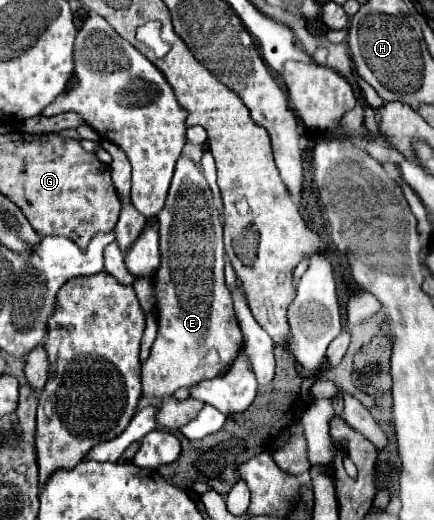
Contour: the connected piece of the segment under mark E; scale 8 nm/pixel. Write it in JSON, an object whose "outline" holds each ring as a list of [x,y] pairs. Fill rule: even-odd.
{"outline":[[[181,154],[175,166],[167,202],[157,216],[161,236],[161,266],[155,274],[157,292],[157,318],[159,332],[151,346],[149,358],[142,363],[141,384],[143,396],[171,396],[179,388],[191,388],[201,380],[215,378],[227,364],[231,364],[243,346],[243,334],[233,310],[231,292],[223,280],[223,226],[219,210],[213,204],[211,190],[199,164]]]}

